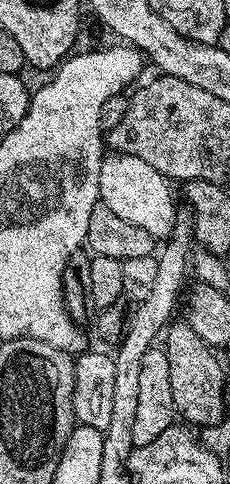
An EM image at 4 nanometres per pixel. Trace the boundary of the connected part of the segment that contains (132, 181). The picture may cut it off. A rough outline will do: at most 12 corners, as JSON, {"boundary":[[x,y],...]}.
{"boundary":[[109,154],[100,200],[156,238],[179,220],[170,181],[143,158]]}

